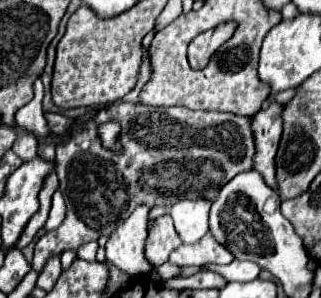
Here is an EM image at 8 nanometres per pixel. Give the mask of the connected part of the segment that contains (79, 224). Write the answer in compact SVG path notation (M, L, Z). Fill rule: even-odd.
M137 103L103 107L81 133L75 133L67 143L57 147L57 177L61 183L59 191L65 195L67 217L59 229L45 233L37 241L31 261L33 269L41 273L53 255L61 255L67 249L77 251L101 235L109 237L139 205L169 209L181 199L217 199L225 183L237 173L253 169L253 155L255 139L251 117ZM109 119L121 123L123 151L101 147L97 127ZM197 135L203 135L203 145L197 143Z

